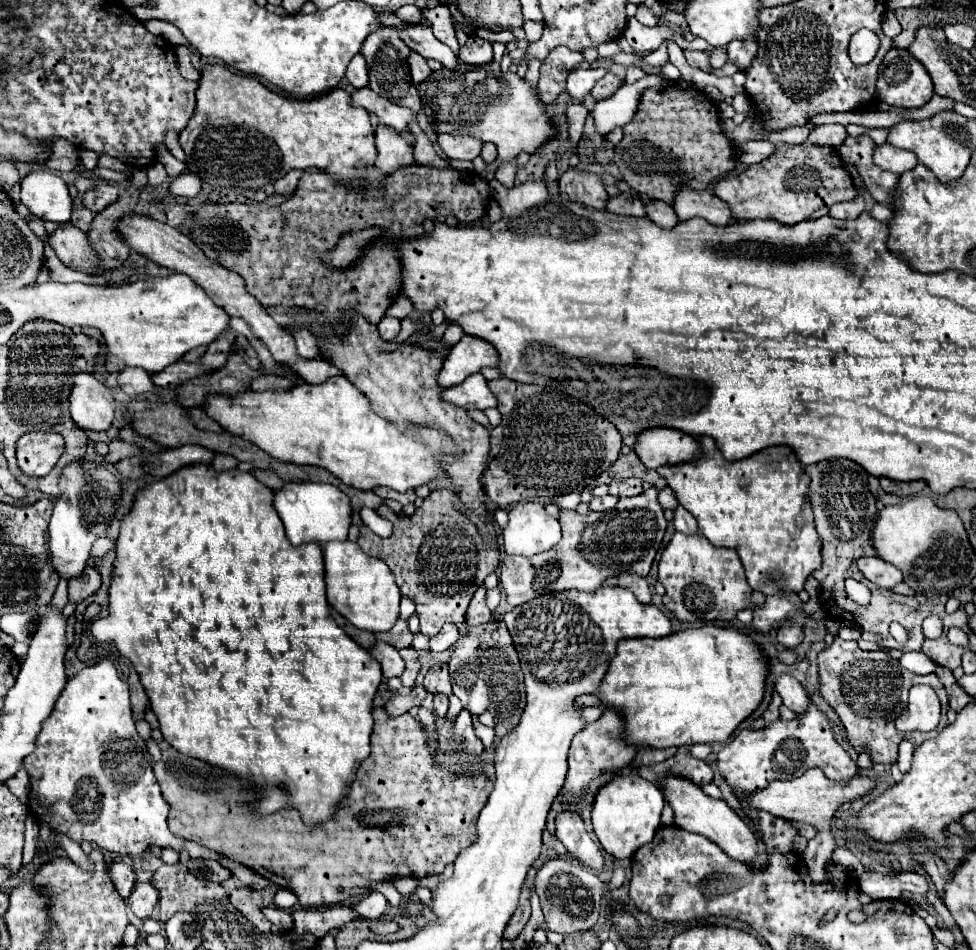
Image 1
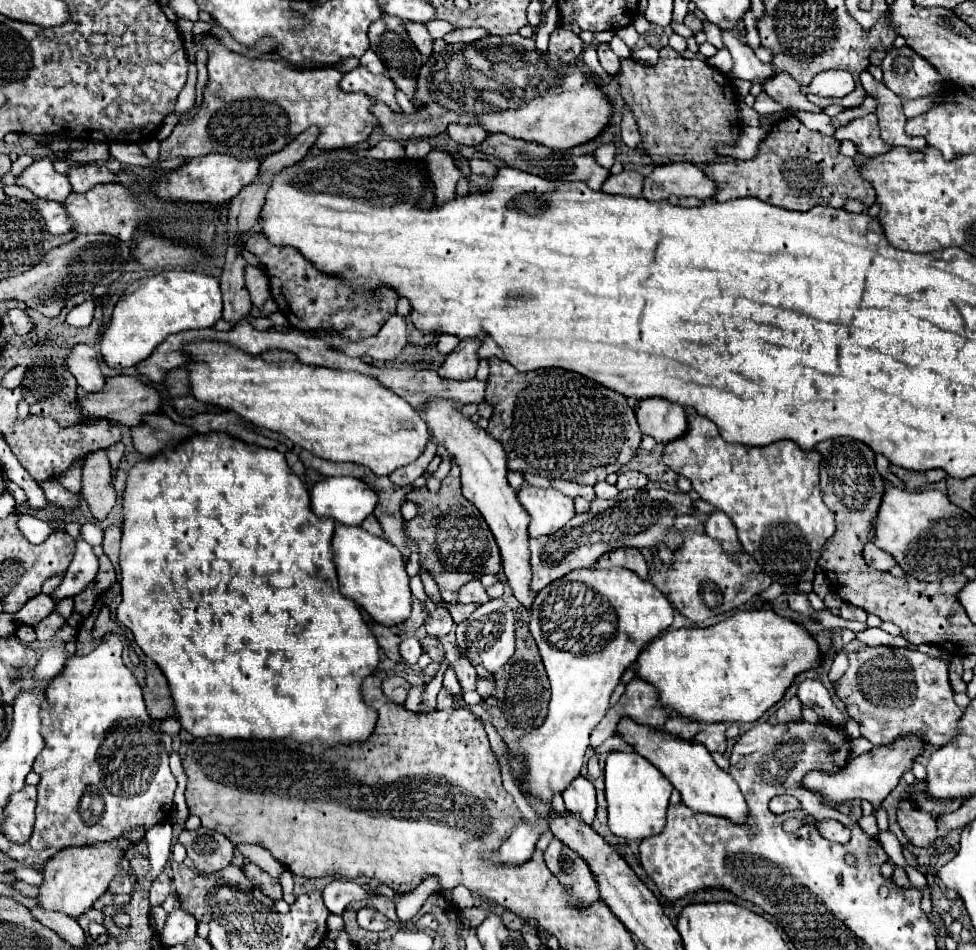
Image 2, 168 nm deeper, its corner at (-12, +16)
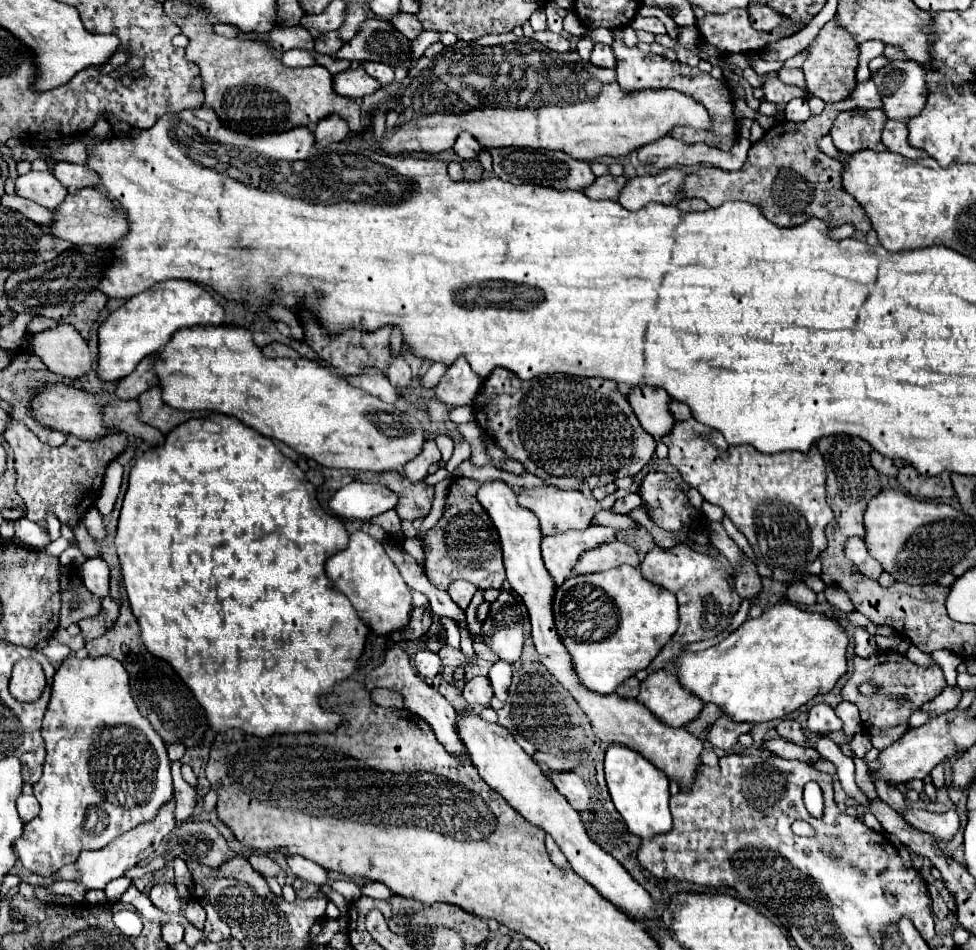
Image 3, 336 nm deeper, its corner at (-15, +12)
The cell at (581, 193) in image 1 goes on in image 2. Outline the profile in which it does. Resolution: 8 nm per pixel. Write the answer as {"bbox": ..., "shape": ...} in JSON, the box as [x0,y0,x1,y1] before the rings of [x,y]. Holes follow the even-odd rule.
{"bbox":[478,134,610,190],"shape":[[[488,134],[486,140],[482,144],[478,144],[478,150],[500,158],[504,162],[504,166],[508,168],[516,168],[528,174],[536,174],[542,176],[546,180],[558,180],[558,182],[586,182],[592,190],[600,190],[602,182],[610,176],[610,172],[606,168],[602,168],[600,164],[596,164],[594,156],[572,156],[572,154],[564,154],[564,156],[550,156],[548,148],[536,142],[524,142],[524,140],[516,140],[504,134]]]}

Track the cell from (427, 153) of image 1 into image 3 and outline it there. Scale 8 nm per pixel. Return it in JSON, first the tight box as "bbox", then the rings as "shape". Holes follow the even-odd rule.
{"bbox":[333,20,413,66],"shape":[[[365,20],[359,28],[359,34],[343,44],[343,48],[333,58],[345,60],[373,60],[387,66],[405,66],[413,64],[411,58],[411,42],[403,36],[391,22],[385,20]]]}

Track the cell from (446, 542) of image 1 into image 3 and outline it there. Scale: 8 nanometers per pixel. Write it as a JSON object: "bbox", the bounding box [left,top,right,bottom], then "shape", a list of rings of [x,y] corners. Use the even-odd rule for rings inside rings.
{"bbox":[423,478,505,588],"shape":[[[469,478],[453,480],[445,510],[437,526],[433,526],[423,538],[425,550],[425,574],[435,588],[449,588],[455,580],[467,580],[477,588],[503,588],[505,568],[501,560],[501,544],[493,522],[483,506],[477,502],[475,492],[479,482]]]}

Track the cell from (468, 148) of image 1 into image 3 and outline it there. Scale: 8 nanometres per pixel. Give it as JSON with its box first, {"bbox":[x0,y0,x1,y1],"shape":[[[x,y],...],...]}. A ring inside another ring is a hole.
{"bbox":[453,132,481,160],"shape":[[[461,132],[457,142],[455,142],[455,146],[453,146],[453,150],[455,150],[455,154],[459,158],[471,160],[471,158],[475,158],[481,152],[481,144],[469,132]]]}

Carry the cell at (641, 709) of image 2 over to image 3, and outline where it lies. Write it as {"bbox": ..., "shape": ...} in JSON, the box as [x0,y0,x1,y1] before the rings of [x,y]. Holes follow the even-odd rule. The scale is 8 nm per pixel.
{"bbox":[637,670,703,728],"shape":[[[667,670],[649,674],[641,682],[637,702],[645,704],[663,724],[677,728],[695,720],[703,704],[699,704],[697,696],[685,692],[675,680],[675,674]]]}

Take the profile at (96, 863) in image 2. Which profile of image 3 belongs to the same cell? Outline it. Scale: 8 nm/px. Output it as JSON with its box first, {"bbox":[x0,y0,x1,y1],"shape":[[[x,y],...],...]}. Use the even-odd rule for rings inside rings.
{"bbox":[75,802,175,890],"shape":[[[167,802],[165,806],[161,806],[159,814],[145,822],[145,824],[139,824],[137,828],[125,832],[123,836],[115,838],[111,844],[107,844],[105,848],[101,850],[83,850],[75,862],[77,870],[79,870],[79,878],[77,882],[83,884],[87,890],[103,890],[111,880],[115,878],[121,878],[125,876],[125,872],[131,868],[131,866],[137,866],[141,860],[149,858],[157,848],[159,844],[163,842],[163,838],[175,828],[175,818],[173,818],[173,810],[175,810],[175,802]]]}

